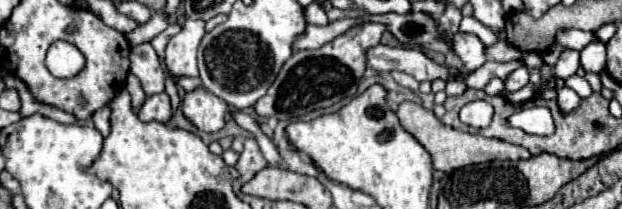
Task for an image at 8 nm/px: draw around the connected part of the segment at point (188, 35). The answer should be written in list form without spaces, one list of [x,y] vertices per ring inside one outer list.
[[[186,19],[182,31],[174,35],[166,47],[164,65],[174,77],[198,77],[196,49],[204,37],[204,23]]]

